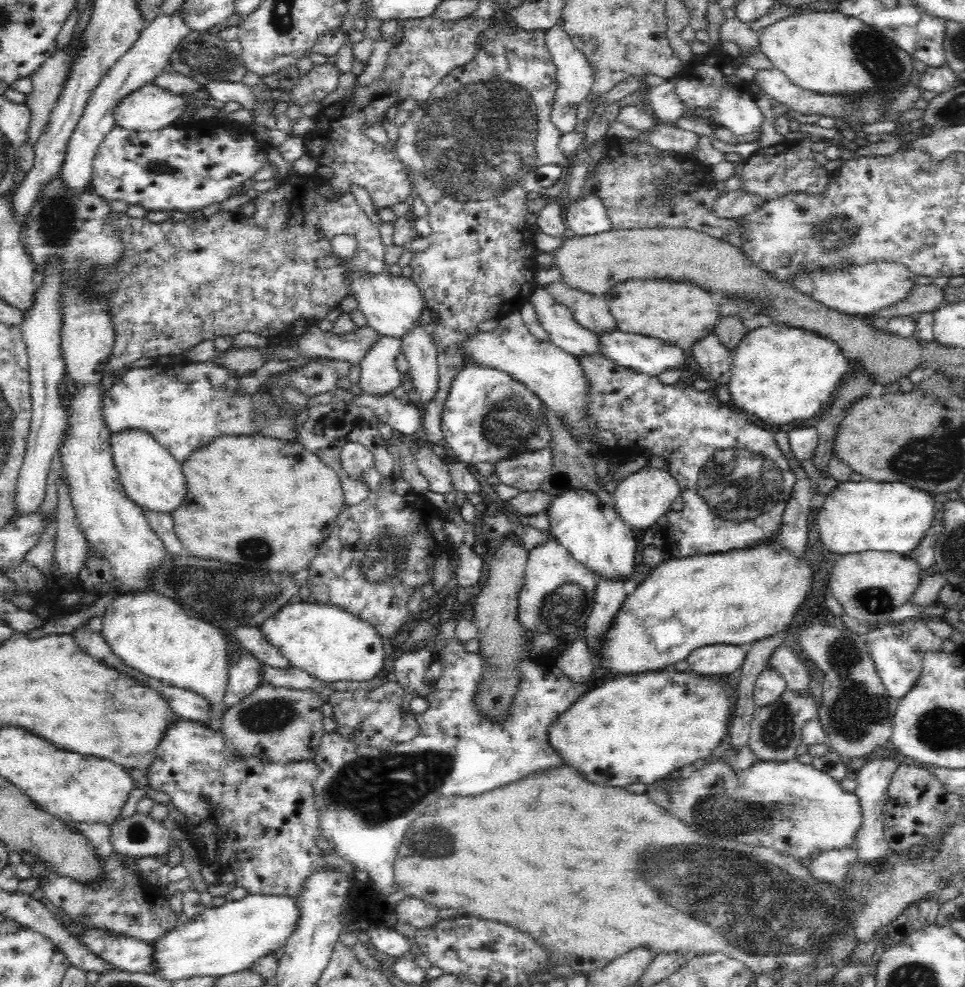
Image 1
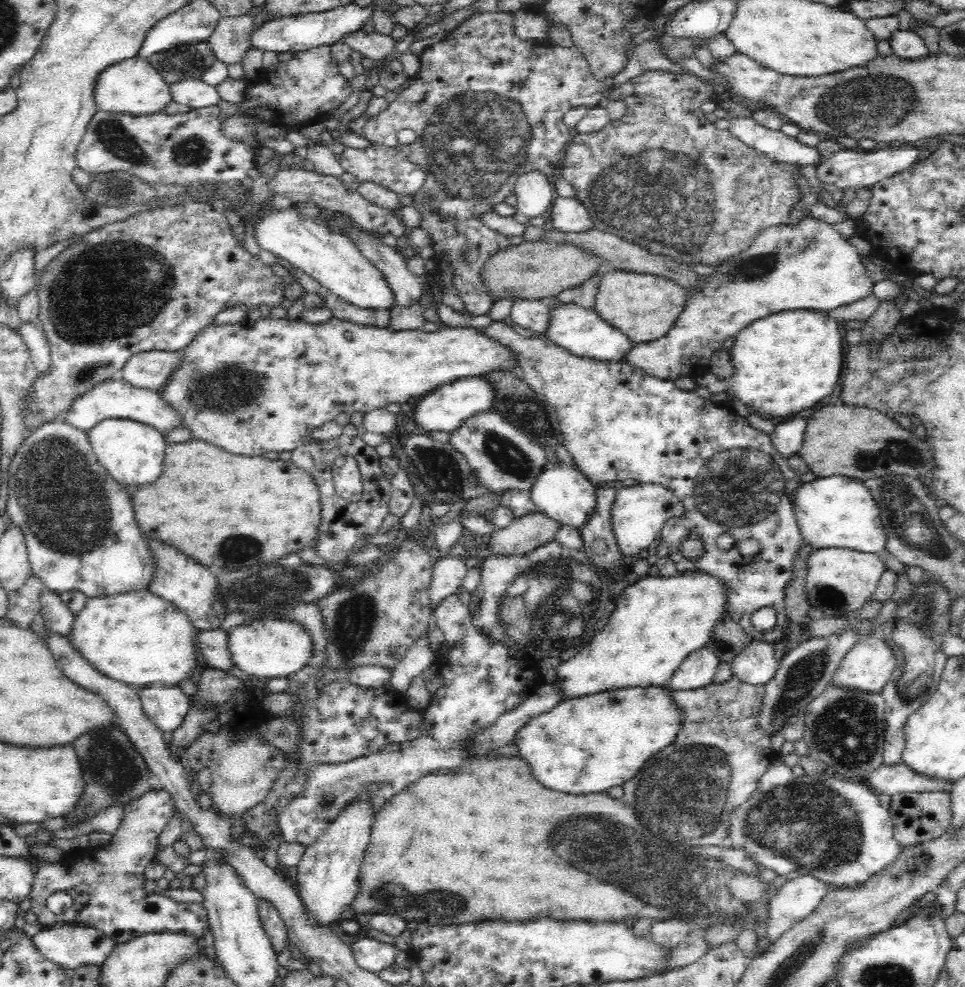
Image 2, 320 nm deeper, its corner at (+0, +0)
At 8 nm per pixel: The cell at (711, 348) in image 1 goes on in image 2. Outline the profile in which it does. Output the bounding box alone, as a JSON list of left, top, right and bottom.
[626,219,874,380]

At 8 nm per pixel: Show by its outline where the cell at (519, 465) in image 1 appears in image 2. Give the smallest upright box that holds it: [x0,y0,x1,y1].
[450,410,546,492]

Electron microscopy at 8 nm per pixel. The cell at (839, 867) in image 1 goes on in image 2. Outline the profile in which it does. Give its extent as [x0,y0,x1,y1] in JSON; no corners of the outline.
[765,872,831,942]

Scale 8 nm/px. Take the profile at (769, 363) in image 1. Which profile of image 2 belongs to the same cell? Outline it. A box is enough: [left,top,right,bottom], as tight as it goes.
[730,310,844,416]

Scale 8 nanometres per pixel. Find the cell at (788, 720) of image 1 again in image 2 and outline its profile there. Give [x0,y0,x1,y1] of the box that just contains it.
[757,632,866,738]

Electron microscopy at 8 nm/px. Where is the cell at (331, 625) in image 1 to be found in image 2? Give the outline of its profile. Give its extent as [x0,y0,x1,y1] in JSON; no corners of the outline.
[228,618,312,678]

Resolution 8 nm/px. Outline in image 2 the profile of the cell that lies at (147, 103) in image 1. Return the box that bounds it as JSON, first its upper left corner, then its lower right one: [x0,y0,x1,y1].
[94,55,174,117]

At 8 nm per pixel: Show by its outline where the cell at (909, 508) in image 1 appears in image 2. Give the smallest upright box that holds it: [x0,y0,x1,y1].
[795,476,887,553]

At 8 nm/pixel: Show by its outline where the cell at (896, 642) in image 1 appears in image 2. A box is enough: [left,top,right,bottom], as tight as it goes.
[832,634,896,694]

